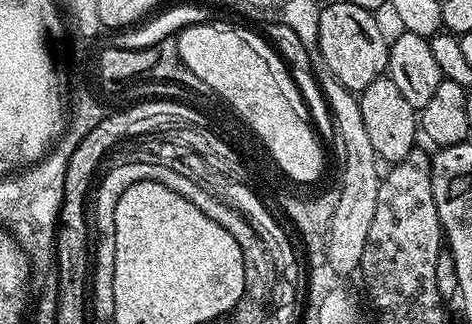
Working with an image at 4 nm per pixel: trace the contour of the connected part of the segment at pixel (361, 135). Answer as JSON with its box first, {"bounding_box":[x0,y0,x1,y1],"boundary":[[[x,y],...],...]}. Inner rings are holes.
{"bounding_box":[318,72,382,274],"boundary":[[[329,72],[318,74],[318,86],[322,89],[324,105],[330,110],[333,129],[338,129],[338,138],[342,141],[342,186],[337,187],[338,203],[336,212],[332,212],[332,224],[328,236],[326,261],[329,269],[338,274],[350,274],[359,269],[368,244],[368,228],[372,228],[372,216],[376,216],[376,196],[380,196],[382,174],[379,156],[372,148],[372,139],[364,129],[364,116],[360,114],[359,95],[344,88],[336,76]]]}

